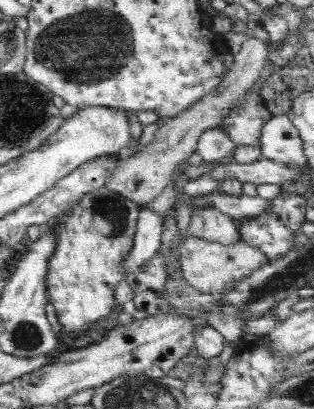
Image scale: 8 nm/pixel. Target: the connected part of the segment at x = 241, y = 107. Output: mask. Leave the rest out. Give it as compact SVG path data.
M248 90L233 104L227 117L213 127L227 134L237 146L260 145L262 127L274 116L265 106L261 93L250 93Z

